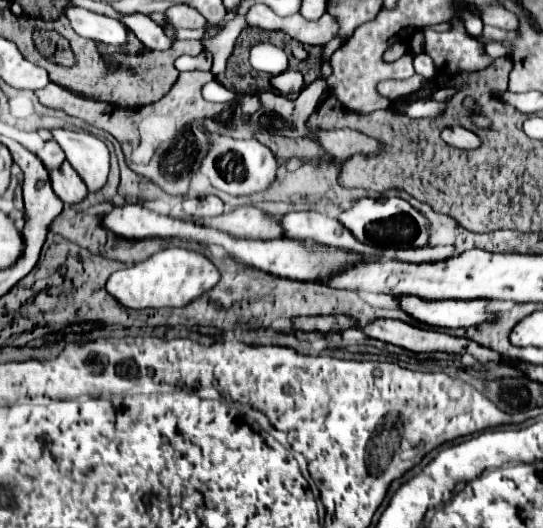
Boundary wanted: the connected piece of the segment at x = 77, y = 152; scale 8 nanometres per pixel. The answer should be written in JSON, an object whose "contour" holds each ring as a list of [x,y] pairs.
{"contour":[[[54,129],[52,135],[64,149],[68,163],[86,183],[88,191],[100,191],[106,185],[110,169],[110,151],[104,141],[100,141],[92,133],[68,129]]]}

